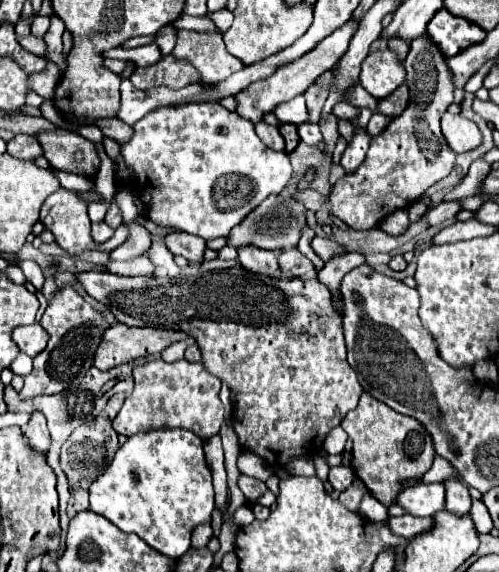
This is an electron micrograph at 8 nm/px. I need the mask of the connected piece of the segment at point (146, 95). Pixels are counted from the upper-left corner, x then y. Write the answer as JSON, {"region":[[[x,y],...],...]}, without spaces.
{"region":[[[124,79],[120,85],[122,101],[120,101],[120,109],[118,109],[116,117],[120,121],[124,121],[126,125],[134,125],[146,113],[150,113],[158,107],[166,107],[170,103],[184,103],[188,97],[200,95],[202,91],[208,91],[208,89],[210,87],[204,83],[192,83],[180,91],[174,91],[168,87],[154,87],[154,89],[140,91],[130,83],[130,79]]]}

